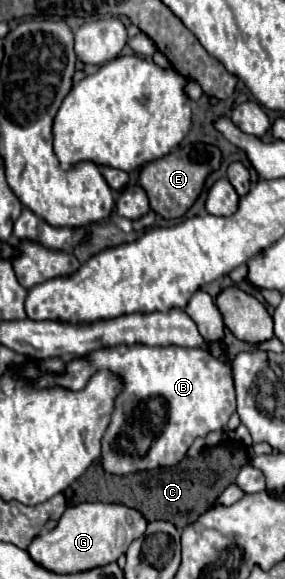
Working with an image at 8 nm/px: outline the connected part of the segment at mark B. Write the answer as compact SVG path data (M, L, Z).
M144 344L112 346L68 360L64 376L40 376L34 364L28 364L22 376L34 378L42 388L58 382L68 390L80 390L88 378L102 368L124 378L124 390L116 398L112 422L102 438L102 466L110 474L174 466L186 456L186 450L198 436L224 430L230 414L236 412L230 364L200 348L152 348Z

